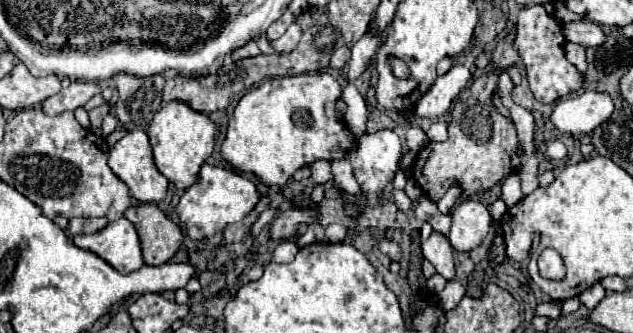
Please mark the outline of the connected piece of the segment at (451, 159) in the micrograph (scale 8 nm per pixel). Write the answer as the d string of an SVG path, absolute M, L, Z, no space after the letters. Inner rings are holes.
M502 68L488 72L484 76L484 84L470 84L468 88L464 88L458 94L458 100L454 102L448 118L448 140L440 144L428 144L418 154L412 174L432 202L438 202L454 184L458 184L462 190L460 200L466 200L474 194L484 194L520 168L520 156L516 154L516 128L506 116L498 112L492 102L500 72ZM438 164L444 166L446 174L438 170Z

